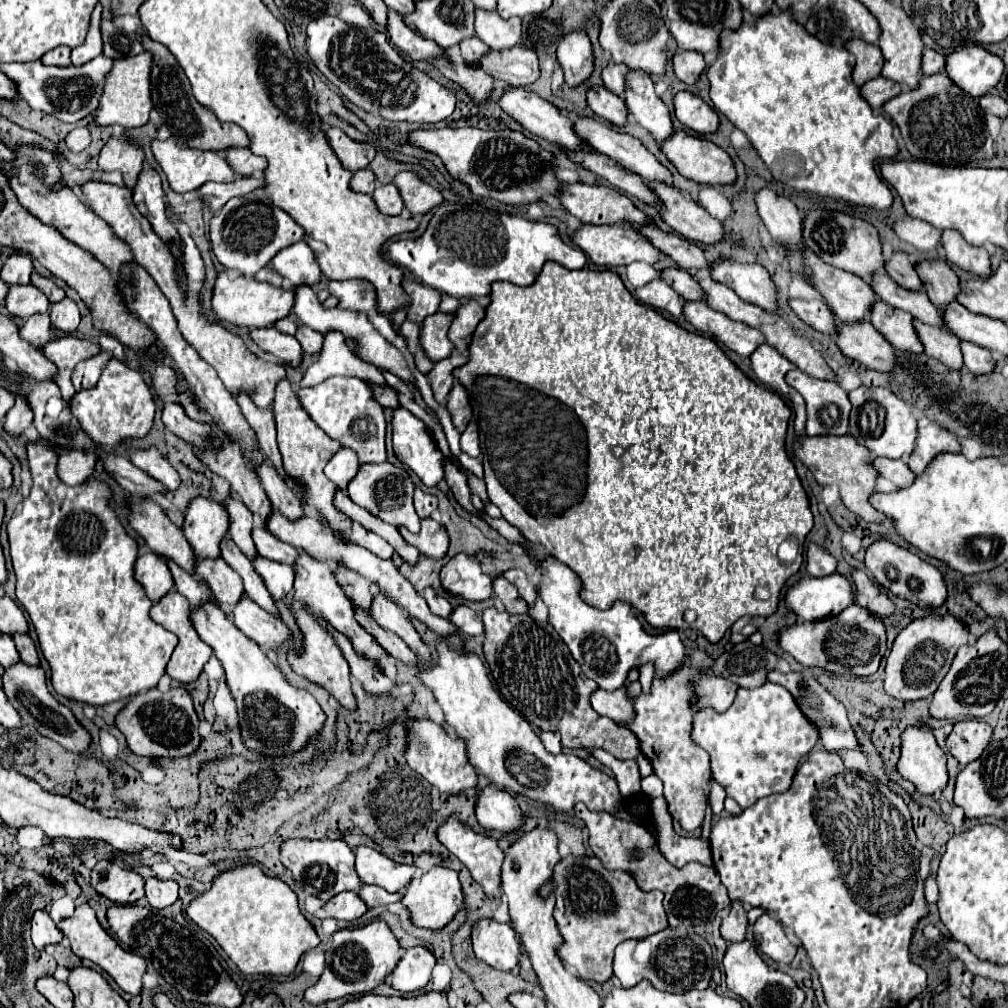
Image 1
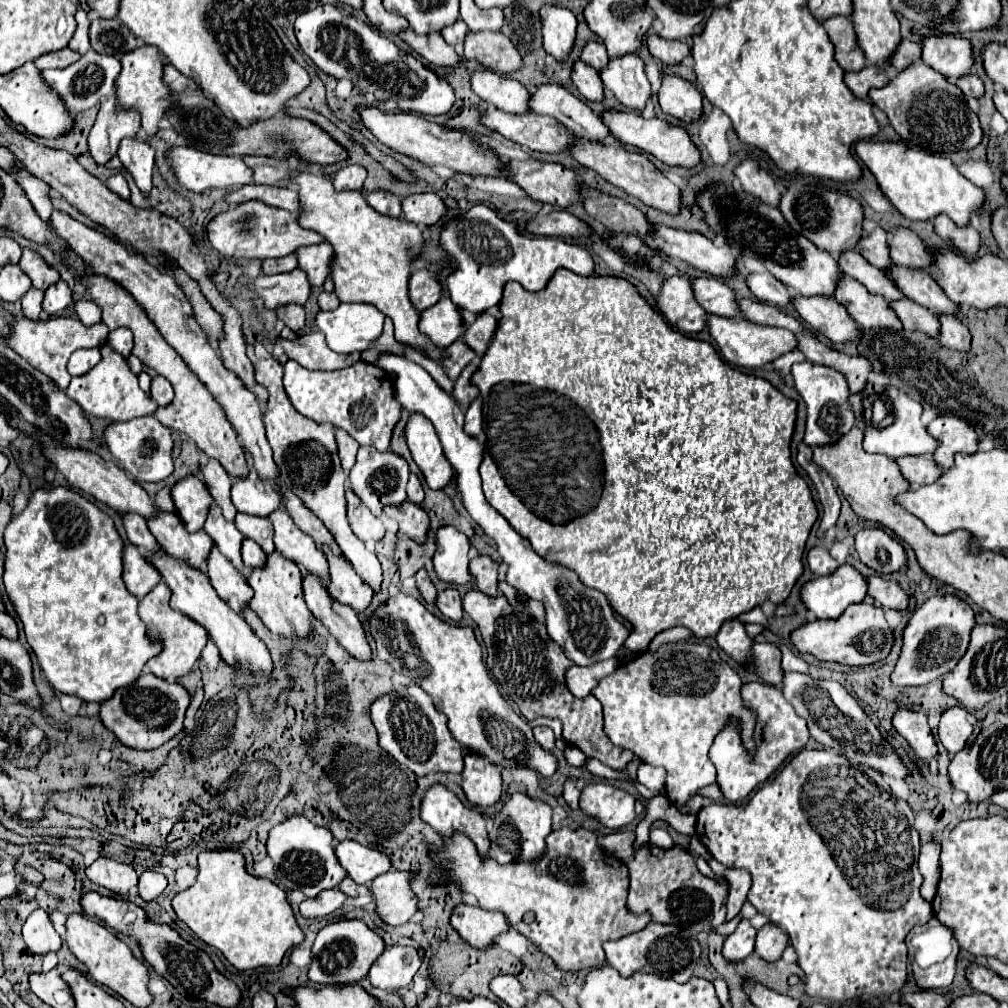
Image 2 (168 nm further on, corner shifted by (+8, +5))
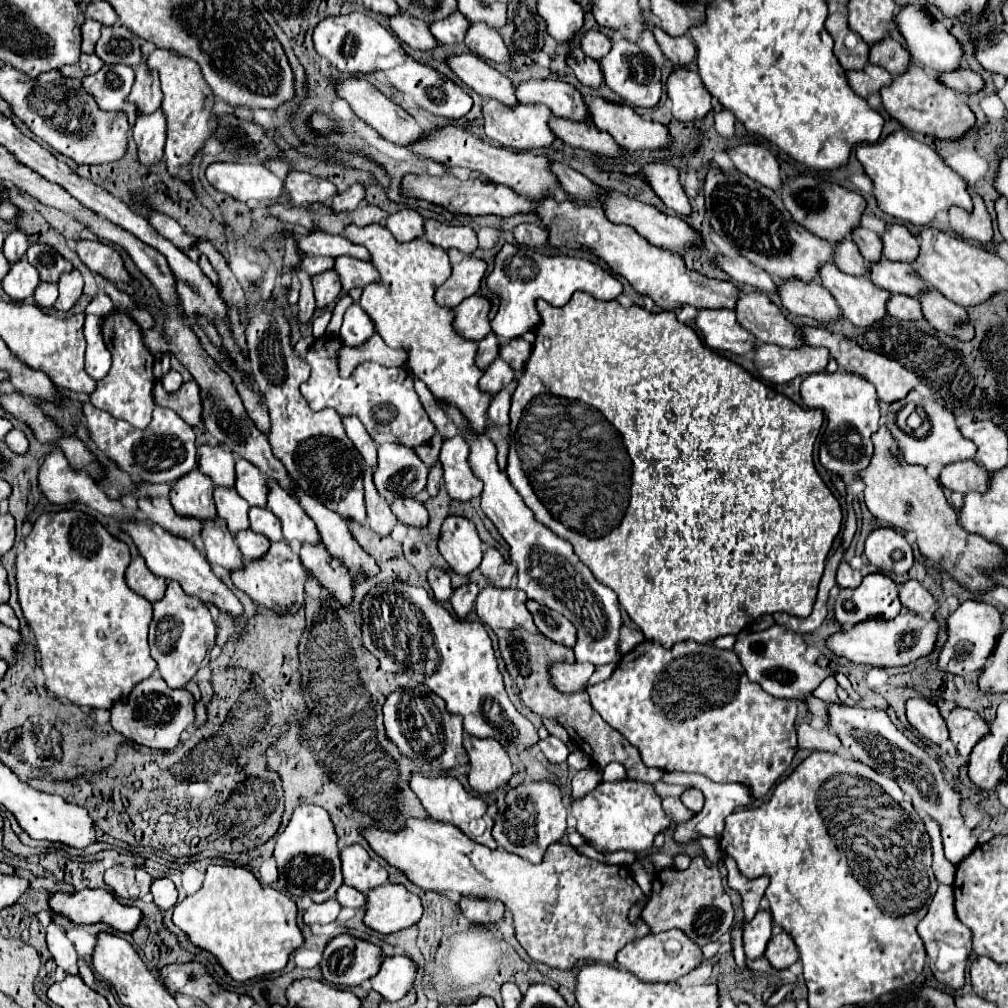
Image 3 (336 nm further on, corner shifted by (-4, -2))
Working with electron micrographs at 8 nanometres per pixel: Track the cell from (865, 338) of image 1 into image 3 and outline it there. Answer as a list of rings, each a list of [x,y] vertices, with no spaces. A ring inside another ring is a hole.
[[[783,279],[777,283],[777,293],[783,307],[797,317],[803,315],[825,323],[839,317],[833,295],[817,281],[805,283],[801,279]]]

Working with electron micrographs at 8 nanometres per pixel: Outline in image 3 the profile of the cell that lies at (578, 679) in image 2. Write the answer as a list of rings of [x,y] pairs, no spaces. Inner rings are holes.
[[[553,663],[553,667],[549,667],[549,677],[559,691],[575,693],[579,689],[585,689],[585,683],[593,671],[595,667],[591,663]]]

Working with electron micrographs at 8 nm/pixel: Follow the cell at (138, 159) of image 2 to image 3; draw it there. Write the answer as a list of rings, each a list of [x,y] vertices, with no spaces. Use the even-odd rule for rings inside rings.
[[[161,107],[153,115],[137,115],[133,139],[139,147],[139,161],[143,165],[153,165],[163,159],[165,131],[165,113],[161,111]]]

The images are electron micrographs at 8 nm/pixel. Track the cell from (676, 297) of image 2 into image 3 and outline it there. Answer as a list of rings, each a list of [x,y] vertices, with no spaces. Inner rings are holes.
[[[703,309],[697,315],[697,327],[705,343],[715,351],[731,351],[735,355],[753,353],[757,337],[739,325],[735,311],[729,309]]]

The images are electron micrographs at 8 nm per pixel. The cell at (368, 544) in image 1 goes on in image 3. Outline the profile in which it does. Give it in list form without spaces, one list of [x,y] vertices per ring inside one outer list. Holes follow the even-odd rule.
[[[367,467],[365,471],[365,505],[367,505],[367,521],[369,527],[379,535],[389,535],[391,529],[397,525],[397,517],[391,513],[389,503],[377,495],[377,489],[373,487],[373,469]]]

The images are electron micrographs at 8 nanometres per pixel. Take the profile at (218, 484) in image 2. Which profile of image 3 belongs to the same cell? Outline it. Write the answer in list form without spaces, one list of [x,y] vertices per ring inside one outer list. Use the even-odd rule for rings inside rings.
[[[201,443],[197,445],[199,455],[199,471],[205,473],[215,485],[227,485],[233,487],[233,471],[235,471],[235,457],[229,449],[223,449],[221,445]]]

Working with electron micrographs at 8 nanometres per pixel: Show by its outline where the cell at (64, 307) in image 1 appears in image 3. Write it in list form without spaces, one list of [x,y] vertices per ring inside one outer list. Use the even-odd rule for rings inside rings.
[[[77,269],[71,273],[61,273],[59,277],[59,297],[55,301],[55,309],[59,311],[69,311],[75,301],[81,297],[83,291],[83,277]]]

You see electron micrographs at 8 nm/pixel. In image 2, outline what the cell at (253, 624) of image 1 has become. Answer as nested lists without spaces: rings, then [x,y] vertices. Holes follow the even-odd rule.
[[[213,548],[213,552],[209,554],[207,576],[217,594],[221,596],[221,600],[229,602],[231,596],[237,598],[239,614],[243,614],[243,608],[247,608],[249,600],[253,598],[253,590],[249,588],[247,580],[229,564],[229,560],[225,560],[225,556],[217,548]]]

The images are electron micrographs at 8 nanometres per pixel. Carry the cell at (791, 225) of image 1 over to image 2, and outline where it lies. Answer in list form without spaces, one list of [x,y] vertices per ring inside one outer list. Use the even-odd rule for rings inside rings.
[[[743,160],[735,168],[735,176],[741,180],[741,184],[743,184],[743,188],[745,188],[747,194],[759,198],[763,204],[771,204],[773,208],[779,206],[781,192],[777,190],[773,178],[765,170],[761,170],[757,166],[757,162]]]

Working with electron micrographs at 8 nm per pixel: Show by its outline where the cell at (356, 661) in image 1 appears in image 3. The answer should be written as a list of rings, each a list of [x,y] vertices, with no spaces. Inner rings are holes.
[[[323,541],[319,543],[305,543],[301,547],[301,563],[307,571],[311,571],[317,581],[331,591],[333,599],[339,599],[343,605],[351,603],[353,595],[353,579],[347,567],[333,555],[327,553]]]

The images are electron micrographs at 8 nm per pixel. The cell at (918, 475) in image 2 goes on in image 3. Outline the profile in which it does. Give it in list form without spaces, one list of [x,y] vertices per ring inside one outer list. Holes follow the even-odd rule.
[[[959,461],[941,469],[939,483],[951,491],[969,493],[969,491],[987,491],[989,473],[977,461]]]

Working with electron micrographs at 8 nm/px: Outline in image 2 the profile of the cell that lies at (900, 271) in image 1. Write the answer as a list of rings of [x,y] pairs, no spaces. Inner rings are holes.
[[[875,228],[869,236],[863,236],[861,242],[859,242],[859,252],[861,256],[877,266],[879,270],[889,270],[889,266],[893,266],[891,262],[891,256],[889,256],[889,244],[887,244],[887,234],[883,228]]]

